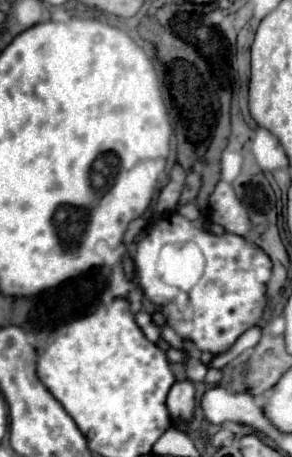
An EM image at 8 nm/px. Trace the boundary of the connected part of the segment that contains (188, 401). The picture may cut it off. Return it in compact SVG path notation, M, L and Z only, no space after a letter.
M191 381L175 383L167 395L167 409L173 421L191 421L195 411L195 389Z

